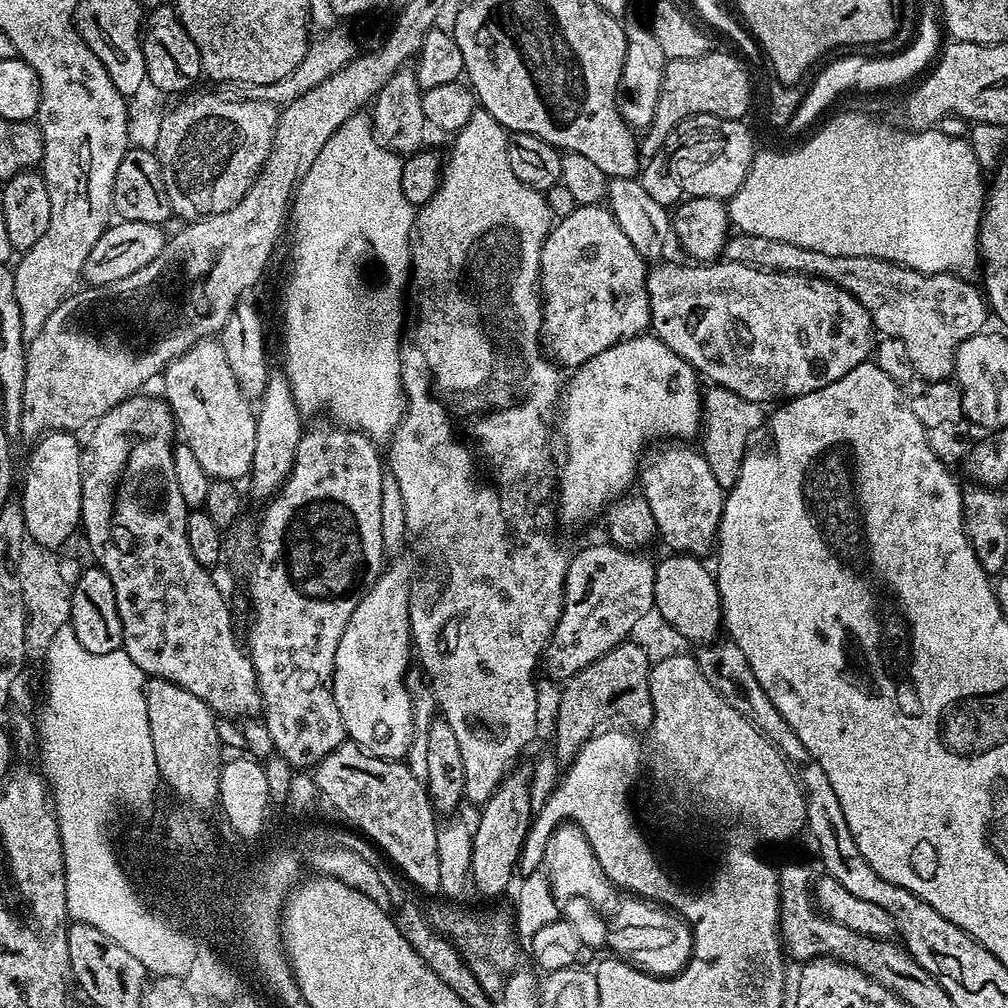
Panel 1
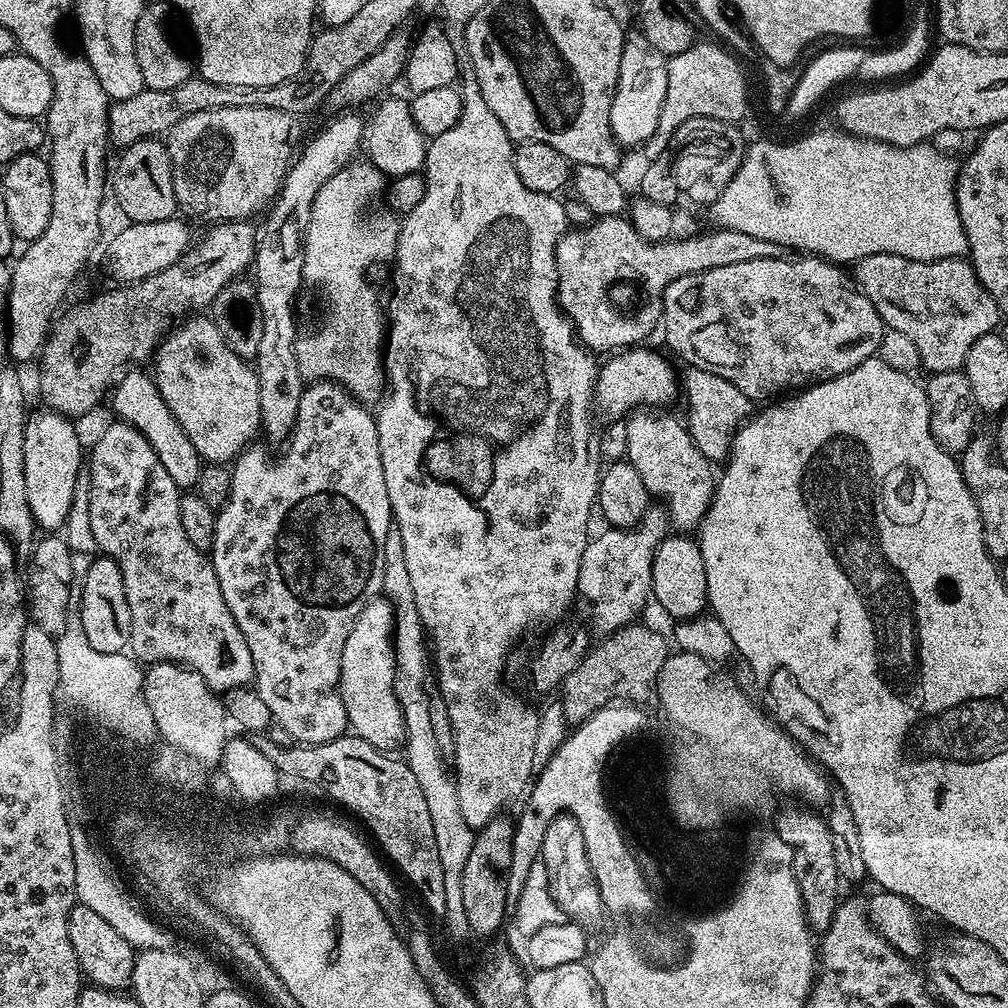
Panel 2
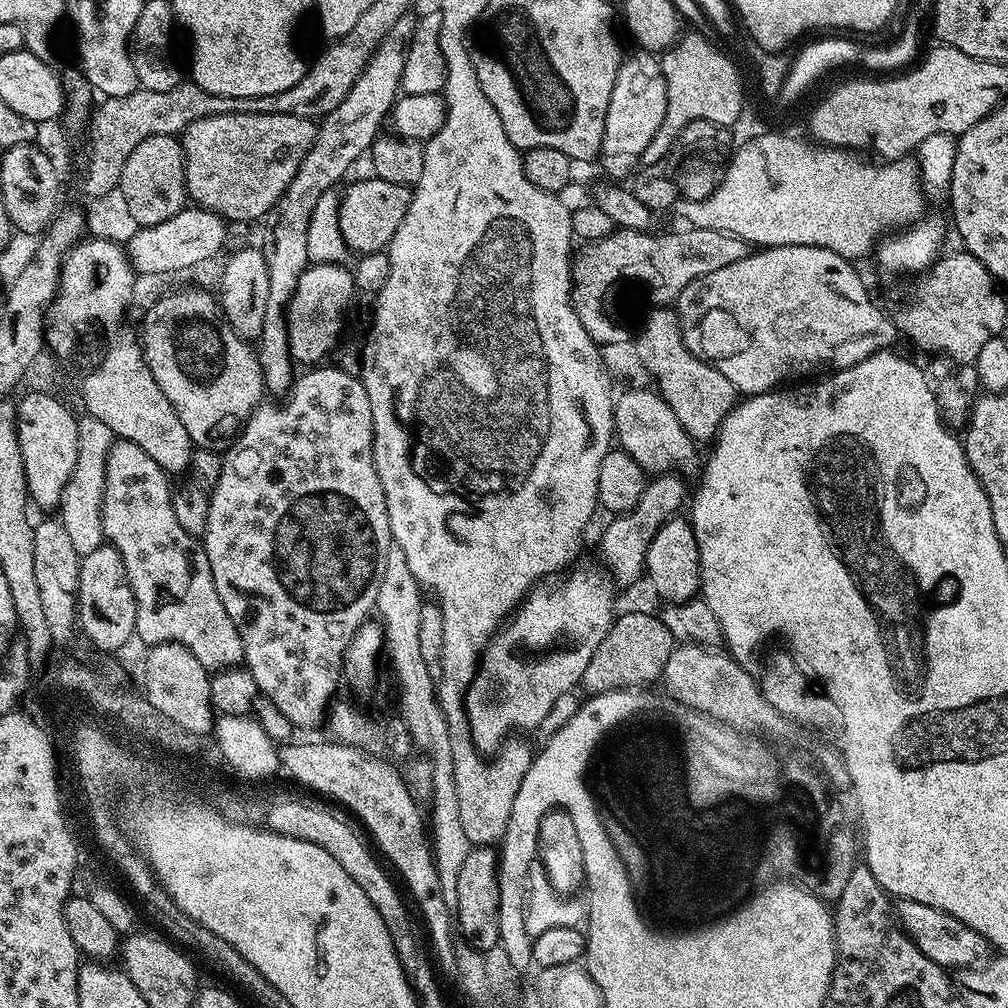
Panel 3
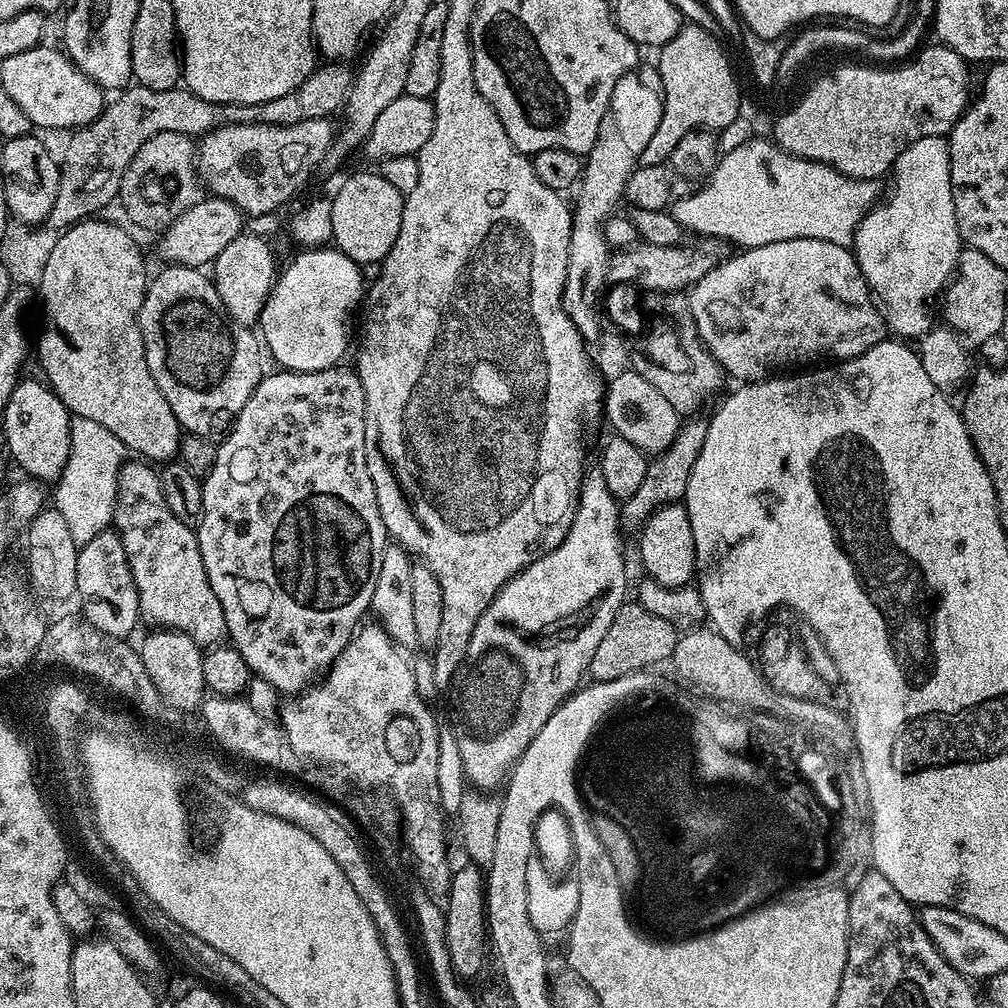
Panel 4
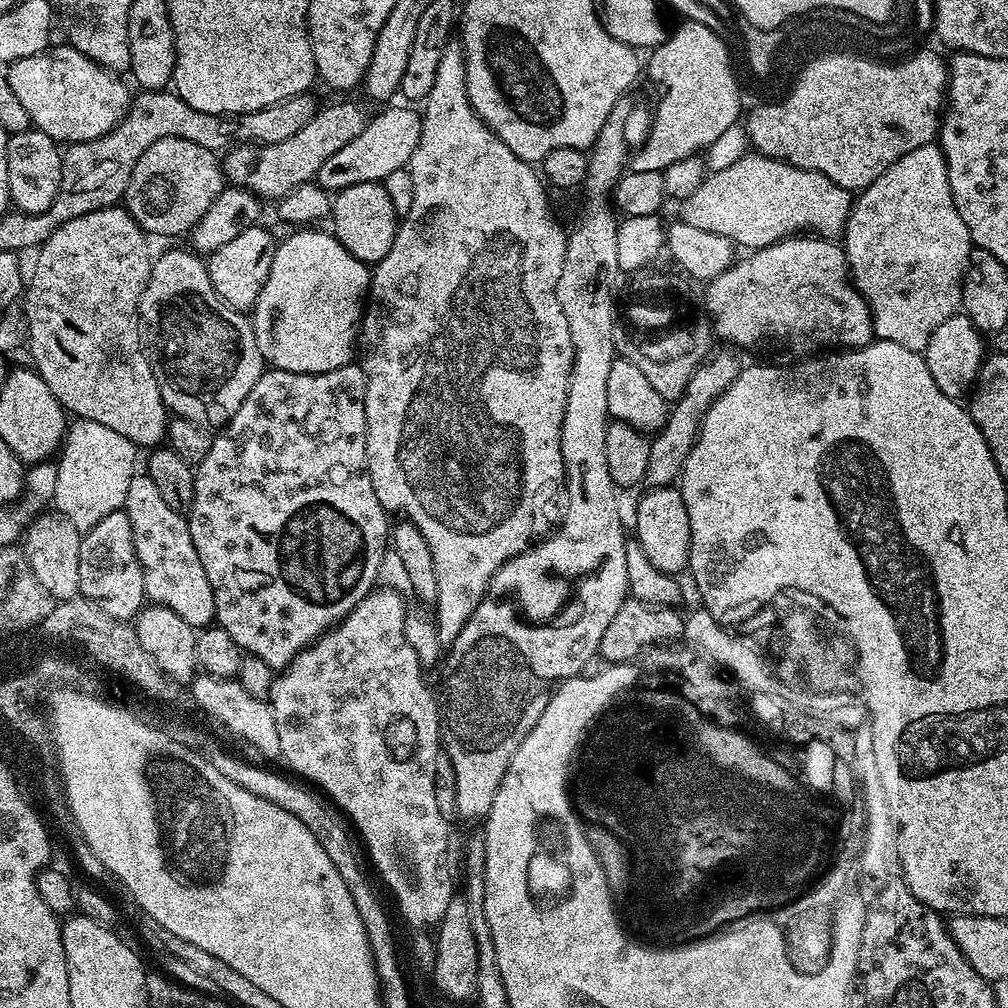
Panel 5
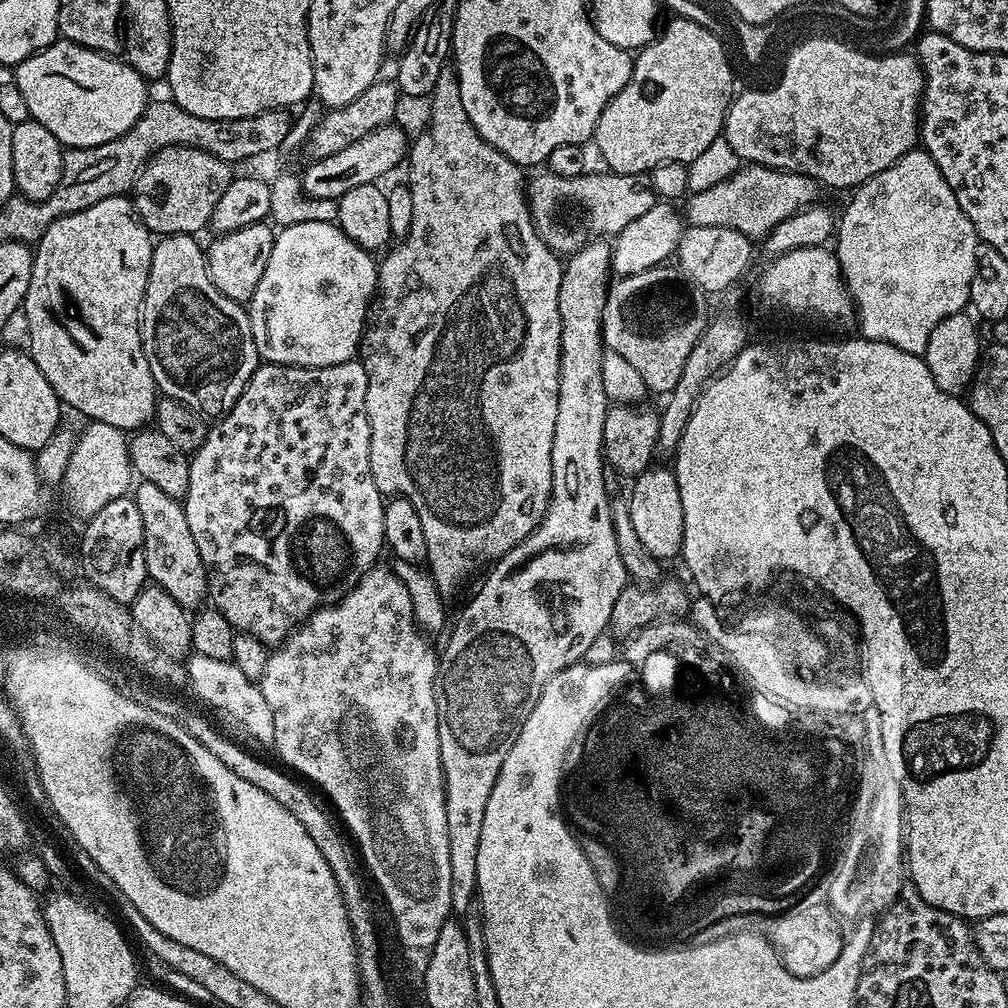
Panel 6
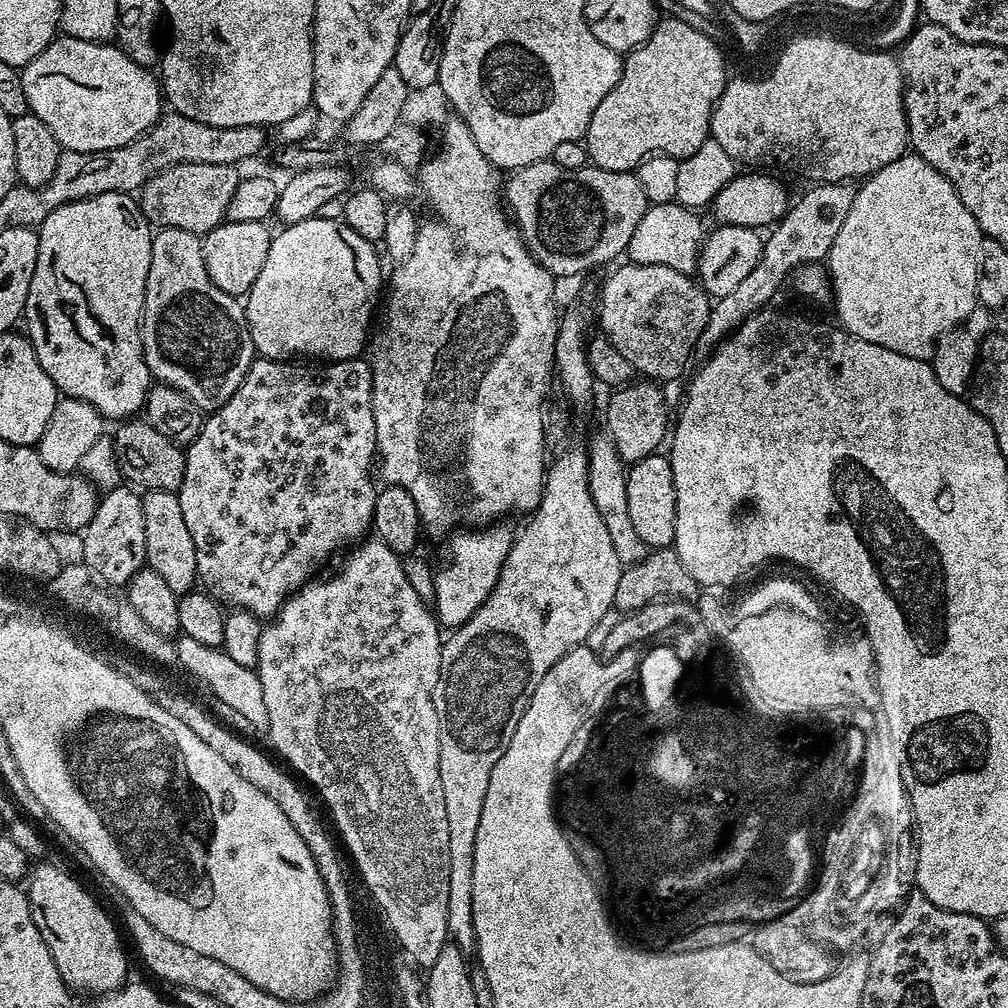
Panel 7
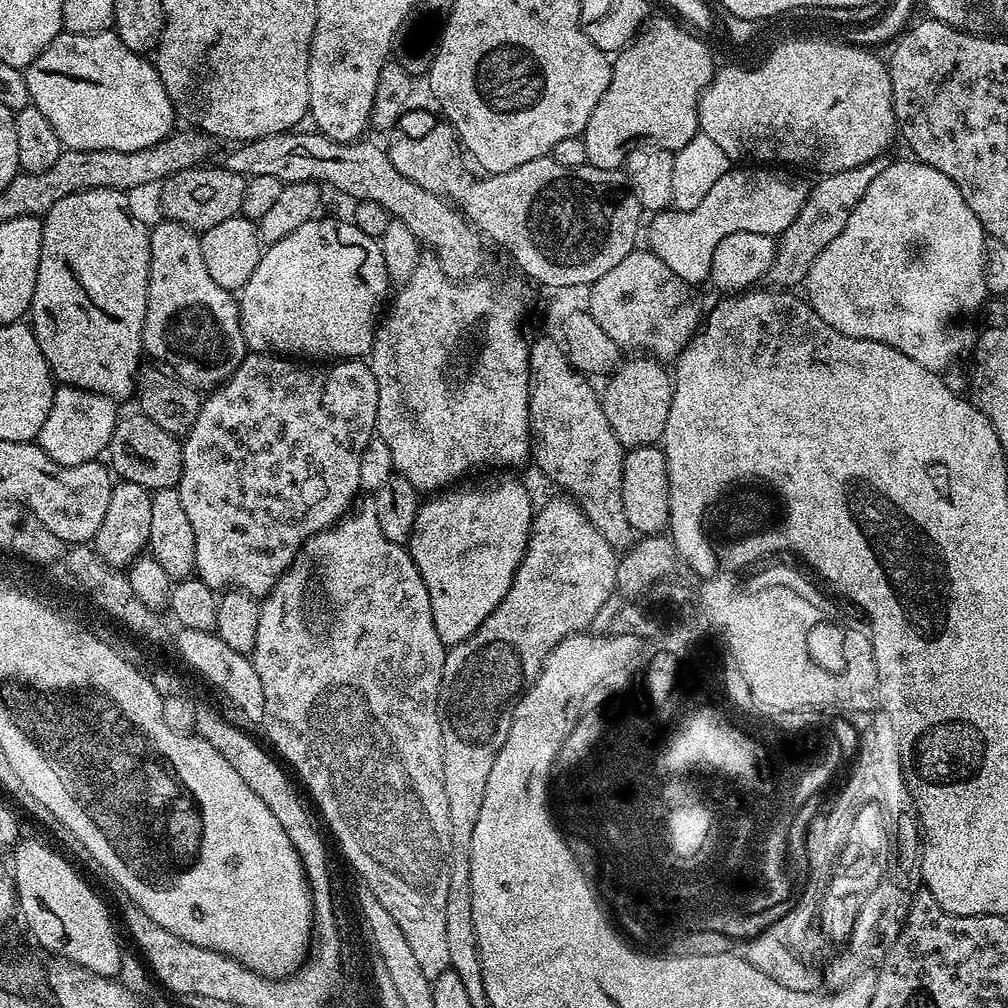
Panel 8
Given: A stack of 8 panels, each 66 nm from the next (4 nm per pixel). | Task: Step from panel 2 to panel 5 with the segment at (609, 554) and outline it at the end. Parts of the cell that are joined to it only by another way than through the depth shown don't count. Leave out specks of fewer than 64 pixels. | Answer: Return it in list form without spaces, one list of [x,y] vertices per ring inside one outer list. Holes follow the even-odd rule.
[[[720,347],[724,348],[718,349],[717,352],[715,349],[711,355],[701,360],[690,382],[686,382],[686,390],[669,407],[664,425],[660,427],[659,432],[655,433],[644,475],[644,484],[648,488],[667,488],[679,481],[682,470],[686,466],[686,458],[690,458],[690,450],[696,444],[708,408],[714,406],[717,398],[732,385],[734,378],[739,374],[742,361],[735,356],[737,353],[731,347]]]

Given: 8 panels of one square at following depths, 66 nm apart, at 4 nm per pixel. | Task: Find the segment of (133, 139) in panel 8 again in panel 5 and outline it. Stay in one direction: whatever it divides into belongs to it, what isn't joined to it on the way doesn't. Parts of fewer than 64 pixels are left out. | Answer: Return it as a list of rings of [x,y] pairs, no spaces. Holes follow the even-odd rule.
[[[63,47],[57,52],[45,50],[7,65],[6,75],[14,95],[20,99],[26,114],[30,114],[32,124],[40,131],[46,133],[52,140],[63,142],[65,145],[90,142],[94,138],[106,135],[124,117],[130,103],[130,91],[128,92],[127,86],[120,81],[123,79],[117,73],[101,68],[77,48]]]

